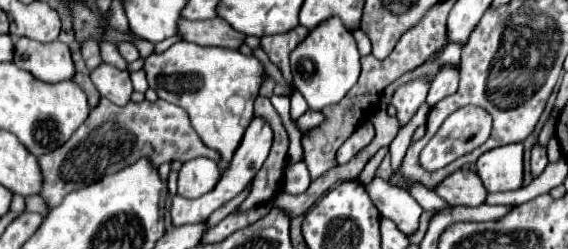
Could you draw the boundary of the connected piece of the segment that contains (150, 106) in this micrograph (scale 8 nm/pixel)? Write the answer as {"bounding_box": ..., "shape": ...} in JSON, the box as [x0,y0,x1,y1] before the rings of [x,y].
{"bounding_box":[39,98,219,208],"shape":[[[103,98],[61,148],[39,158],[39,168],[43,170],[43,186],[39,196],[45,200],[47,208],[55,208],[69,192],[85,188],[101,180],[101,176],[105,174],[123,170],[131,162],[137,162],[141,156],[149,158],[155,166],[173,160],[187,162],[197,156],[207,156],[215,162],[219,160],[219,154],[215,150],[209,150],[199,140],[183,108],[163,100],[143,100],[139,104],[129,102],[127,106],[119,108]]]}

